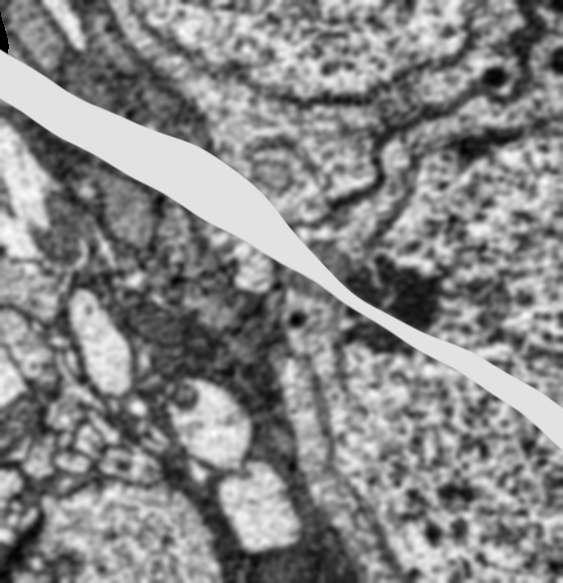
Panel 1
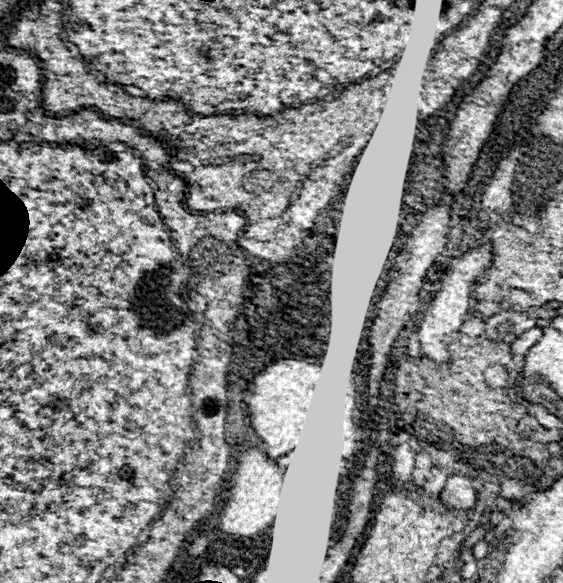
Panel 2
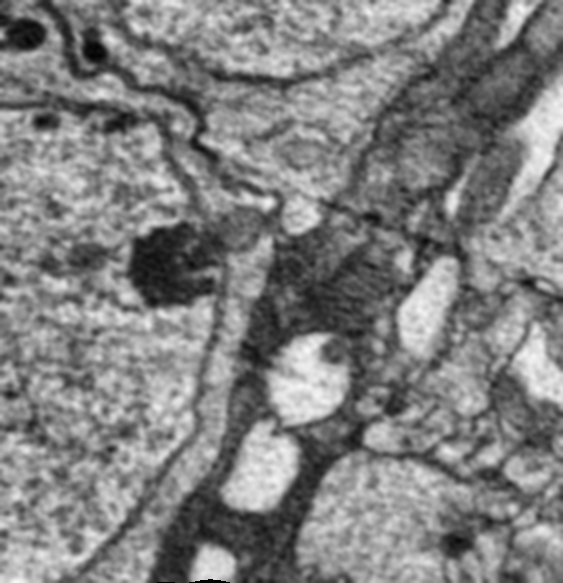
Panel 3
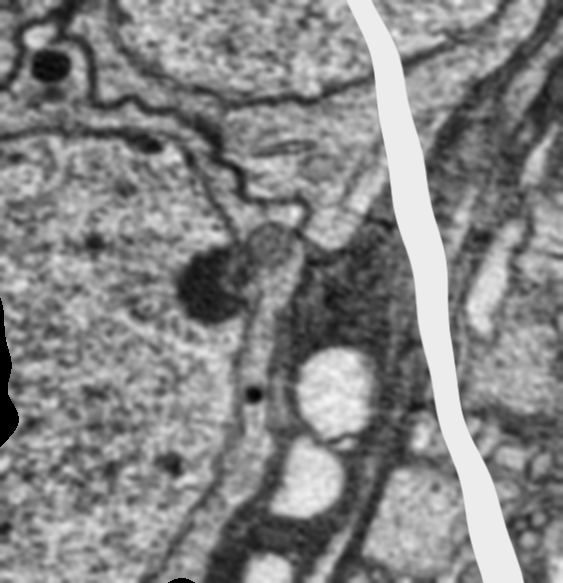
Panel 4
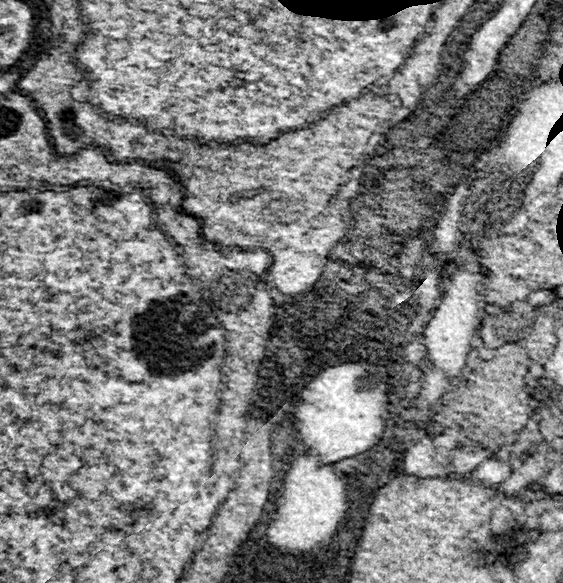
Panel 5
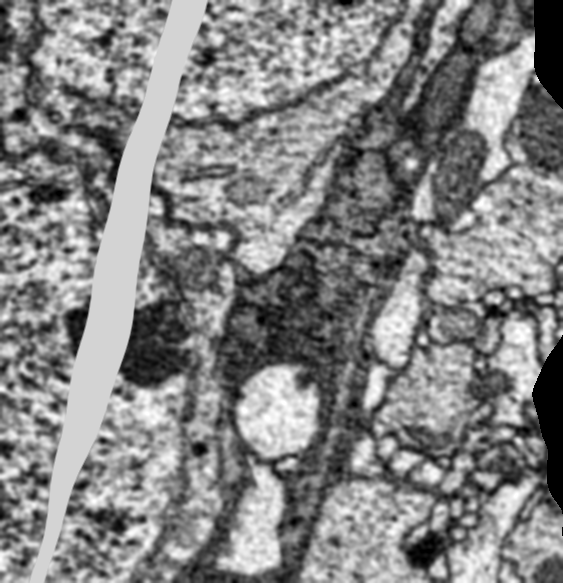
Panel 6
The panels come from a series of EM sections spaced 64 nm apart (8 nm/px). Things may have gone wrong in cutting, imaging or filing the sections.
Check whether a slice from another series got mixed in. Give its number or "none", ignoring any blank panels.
none

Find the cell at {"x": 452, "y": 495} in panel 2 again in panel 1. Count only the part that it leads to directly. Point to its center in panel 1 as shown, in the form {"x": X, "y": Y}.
{"x": 78, "y": 465}

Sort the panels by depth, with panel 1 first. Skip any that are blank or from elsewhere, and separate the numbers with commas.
1, 3, 5, 6, 4, 2

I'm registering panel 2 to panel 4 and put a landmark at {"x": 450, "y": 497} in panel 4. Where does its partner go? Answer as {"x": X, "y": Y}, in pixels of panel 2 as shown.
{"x": 435, "y": 521}

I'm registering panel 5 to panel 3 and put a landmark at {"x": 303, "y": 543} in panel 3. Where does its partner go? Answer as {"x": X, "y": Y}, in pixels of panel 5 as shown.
{"x": 359, "y": 575}

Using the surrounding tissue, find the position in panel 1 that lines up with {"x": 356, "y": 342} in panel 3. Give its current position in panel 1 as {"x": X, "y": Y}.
{"x": 167, "y": 385}

